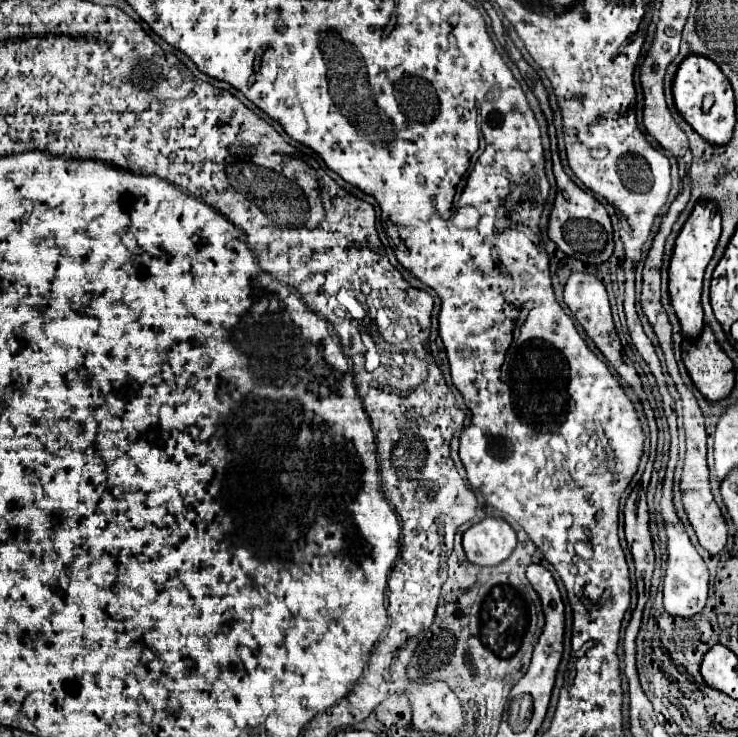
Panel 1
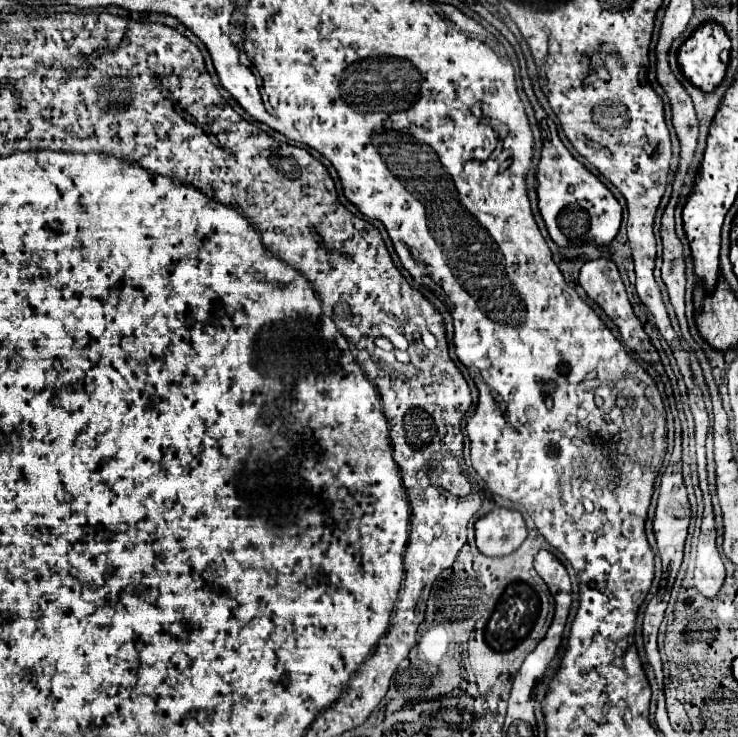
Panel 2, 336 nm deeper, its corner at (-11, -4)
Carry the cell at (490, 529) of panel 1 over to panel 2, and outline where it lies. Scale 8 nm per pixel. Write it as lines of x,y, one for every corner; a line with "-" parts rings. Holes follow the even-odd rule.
495,509
475,523
477,547
487,557
511,555
527,537
525,519
515,509

